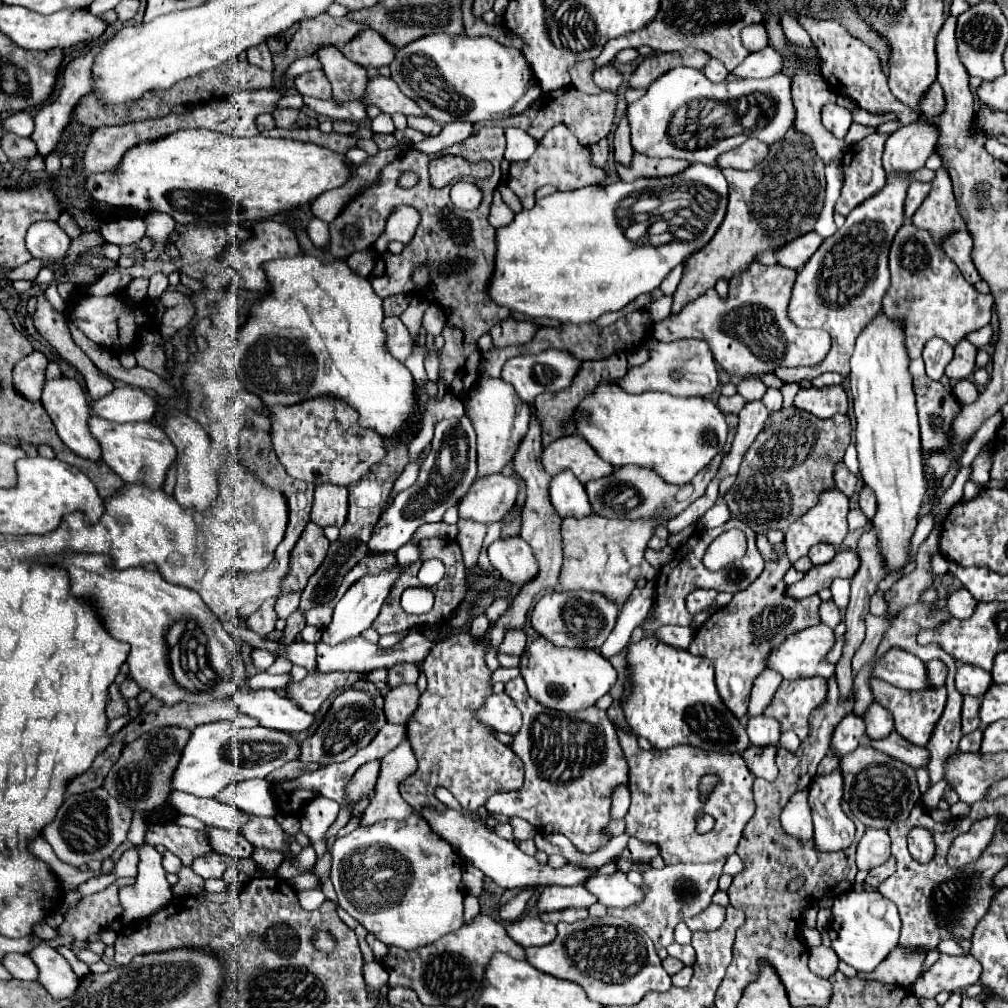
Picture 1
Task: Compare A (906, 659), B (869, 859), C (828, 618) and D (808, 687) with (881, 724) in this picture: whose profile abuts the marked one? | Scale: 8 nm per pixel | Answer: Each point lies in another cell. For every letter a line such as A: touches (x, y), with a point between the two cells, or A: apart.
A: apart
B: apart
C: apart
D: apart

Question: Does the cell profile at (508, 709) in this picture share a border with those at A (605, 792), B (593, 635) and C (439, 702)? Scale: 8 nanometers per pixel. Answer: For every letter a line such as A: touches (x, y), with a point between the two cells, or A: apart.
A: touches (518, 708)
B: apart
C: touches (485, 721)

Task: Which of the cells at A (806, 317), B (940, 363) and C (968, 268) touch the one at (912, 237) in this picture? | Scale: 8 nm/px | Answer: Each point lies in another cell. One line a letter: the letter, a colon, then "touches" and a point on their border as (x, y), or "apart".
A: touches (888, 266)
B: touches (936, 337)
C: touches (956, 266)

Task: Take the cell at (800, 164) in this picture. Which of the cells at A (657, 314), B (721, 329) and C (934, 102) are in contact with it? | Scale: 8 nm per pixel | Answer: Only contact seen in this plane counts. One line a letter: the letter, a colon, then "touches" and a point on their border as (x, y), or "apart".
A: touches (671, 304)
B: touches (691, 302)
C: apart

